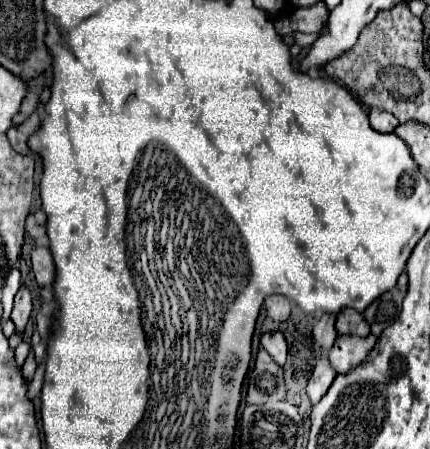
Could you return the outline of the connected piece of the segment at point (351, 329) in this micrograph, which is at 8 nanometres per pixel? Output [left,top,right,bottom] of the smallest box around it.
[337,308,369,336]

